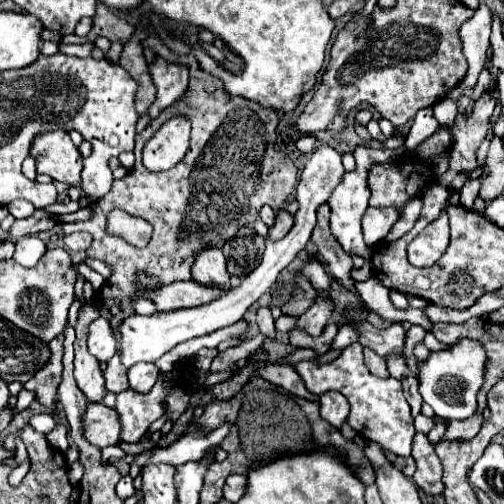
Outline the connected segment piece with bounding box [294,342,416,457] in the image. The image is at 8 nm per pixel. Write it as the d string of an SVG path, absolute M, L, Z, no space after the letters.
M358 342L350 344L342 350L342 354L334 362L318 364L318 362L298 362L296 372L302 376L306 388L320 396L324 392L336 390L350 402L348 424L360 432L370 442L378 442L384 450L390 450L395 455L406 457L411 455L412 440L416 433L410 406L403 394L402 383L396 378L376 378L368 372L362 358L362 346Z

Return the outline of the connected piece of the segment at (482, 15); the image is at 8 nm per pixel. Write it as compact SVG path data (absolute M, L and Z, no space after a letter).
M480 2L478 10L470 20L466 20L460 28L460 40L462 40L462 52L468 60L468 72L462 82L462 88L474 88L476 80L486 66L486 52L490 48L490 24L492 14L484 2Z

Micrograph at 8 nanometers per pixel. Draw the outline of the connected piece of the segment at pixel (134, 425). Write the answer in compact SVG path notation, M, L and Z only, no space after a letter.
M160 376L158 384L148 394L138 394L124 390L118 394L116 410L122 422L122 440L124 442L140 442L148 432L150 424L164 414L162 400L166 398L166 388L162 386L164 376Z

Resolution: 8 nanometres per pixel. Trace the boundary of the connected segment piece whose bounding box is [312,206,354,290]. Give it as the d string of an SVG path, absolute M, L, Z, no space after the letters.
M320 206L318 208L318 224L316 224L314 232L312 232L312 242L316 244L322 260L326 262L328 274L334 276L348 290L352 290L352 284L354 284L354 280L350 278L352 258L342 250L340 242L334 240L334 234L330 232L328 220L330 220L330 208Z

